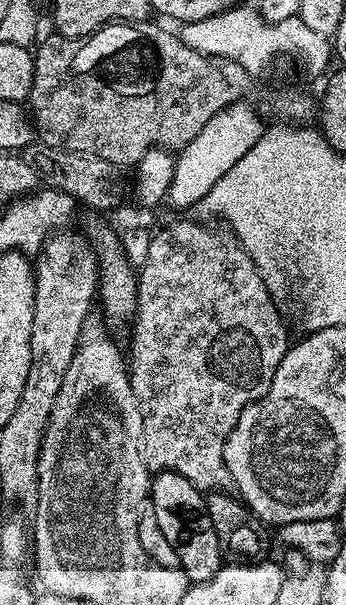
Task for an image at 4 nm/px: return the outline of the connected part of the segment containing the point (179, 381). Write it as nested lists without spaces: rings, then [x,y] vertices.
[[[177,221],[166,229],[154,232],[149,239],[147,247],[147,259],[139,266],[137,273],[137,311],[131,318],[133,325],[133,338],[127,347],[127,368],[129,382],[135,391],[137,408],[141,411],[141,454],[143,463],[149,468],[150,474],[178,473],[183,475],[194,487],[202,491],[225,491],[232,486],[231,471],[227,471],[223,459],[223,447],[229,433],[235,427],[239,415],[255,399],[259,399],[271,387],[271,379],[283,359],[283,355],[289,350],[291,338],[285,330],[285,321],[281,318],[278,302],[273,300],[255,263],[247,255],[242,245],[238,245],[233,234],[228,228],[216,229],[213,225],[204,225],[201,221]]]

